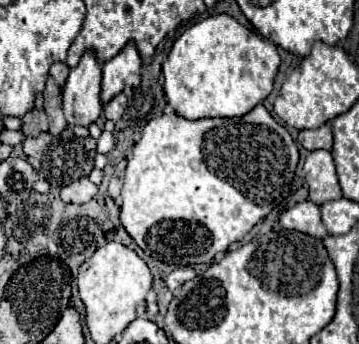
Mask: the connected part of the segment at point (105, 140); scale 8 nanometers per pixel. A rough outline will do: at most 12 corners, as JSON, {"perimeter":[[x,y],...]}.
{"perimeter":[[102,131],[96,151],[108,155],[114,149],[112,133]]}

